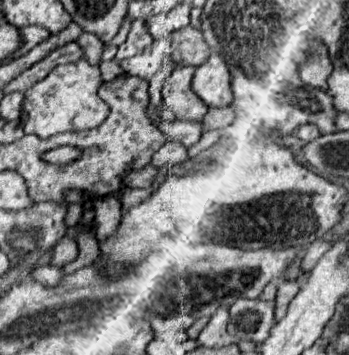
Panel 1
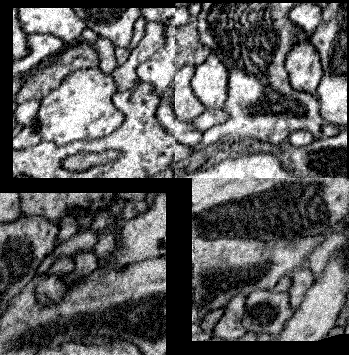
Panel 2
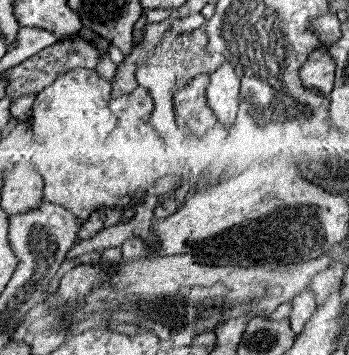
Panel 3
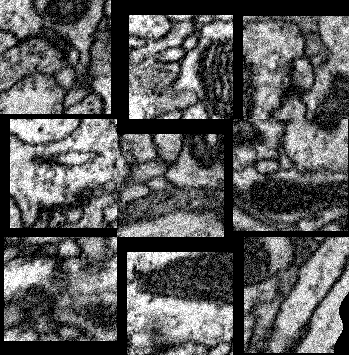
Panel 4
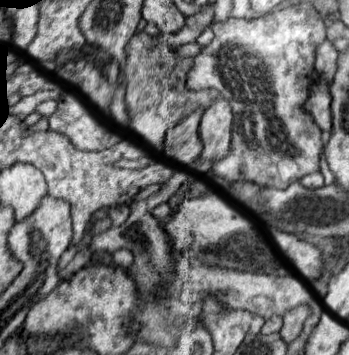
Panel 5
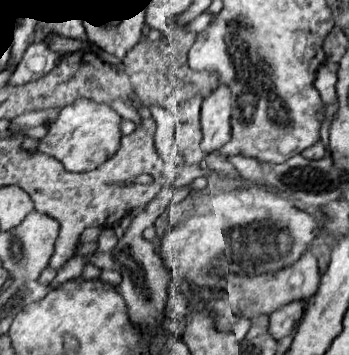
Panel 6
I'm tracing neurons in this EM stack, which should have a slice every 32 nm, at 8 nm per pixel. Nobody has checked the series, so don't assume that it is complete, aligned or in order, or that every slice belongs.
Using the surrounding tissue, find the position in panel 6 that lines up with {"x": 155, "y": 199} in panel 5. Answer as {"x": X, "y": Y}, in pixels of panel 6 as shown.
{"x": 141, "y": 221}

